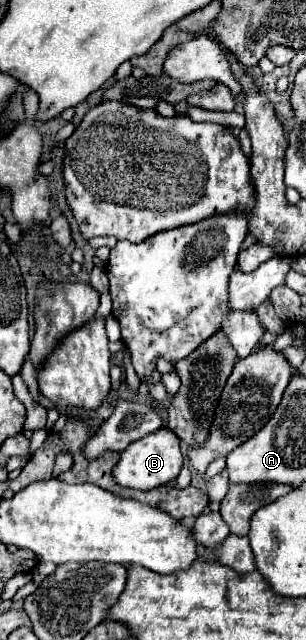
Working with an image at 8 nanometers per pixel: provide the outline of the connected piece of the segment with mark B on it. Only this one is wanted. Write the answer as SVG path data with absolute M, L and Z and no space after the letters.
M159 428L157 432L129 444L125 452L121 452L121 458L113 468L113 480L123 488L153 490L157 486L175 480L181 472L181 466L183 466L183 454L179 450L179 438L169 428Z

